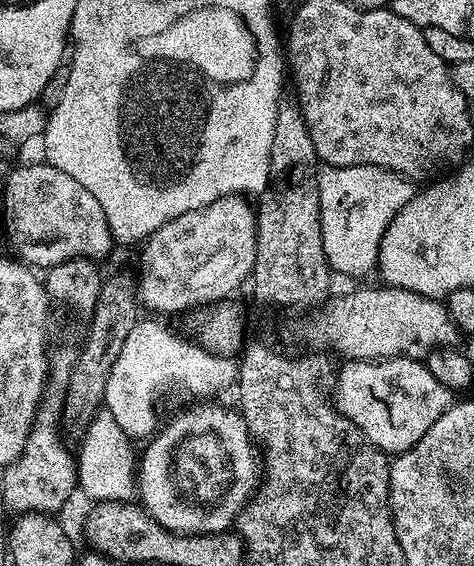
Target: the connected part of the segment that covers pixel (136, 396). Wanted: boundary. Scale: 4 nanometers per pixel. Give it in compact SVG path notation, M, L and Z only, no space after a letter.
M139 319L127 339L124 340L124 347L120 350L119 358L112 365L108 373L104 408L112 413L116 419L117 426L124 431L128 438L146 439L159 428L158 421L158 400L165 393L170 393L173 389L187 389L194 396L194 399L210 399L213 393L222 393L226 388L231 388L235 384L230 378L230 368L236 364L235 358L230 355L219 355L210 353L197 340L181 337L178 333L173 333L166 325L161 325L161 320L150 319L145 321Z

